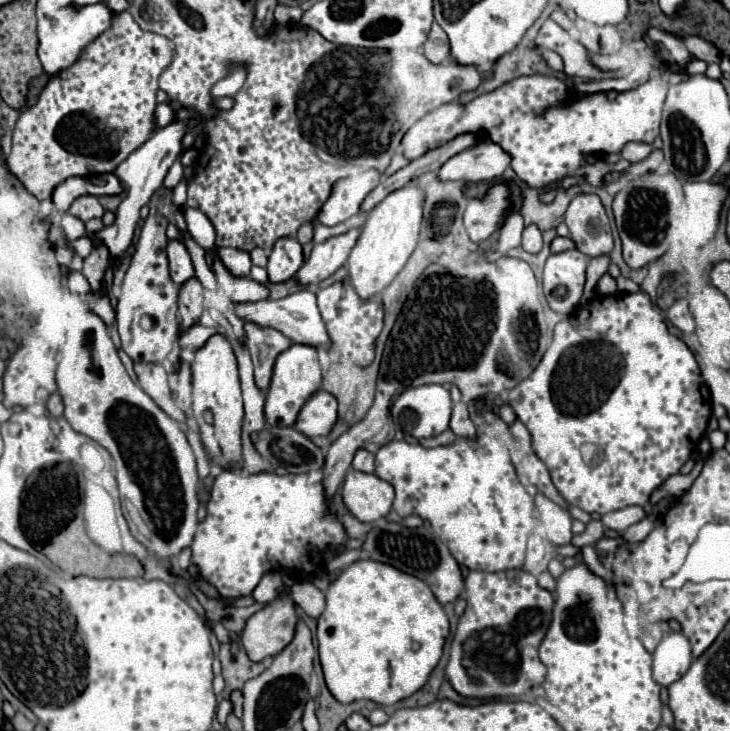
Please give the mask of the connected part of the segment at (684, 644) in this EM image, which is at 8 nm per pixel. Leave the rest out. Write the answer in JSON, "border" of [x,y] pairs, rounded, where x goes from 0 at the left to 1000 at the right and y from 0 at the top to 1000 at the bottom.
{"border":[[[914,865],[895,892],[895,927],[905,938],[930,930],[949,906],[947,881],[936,865]]]}

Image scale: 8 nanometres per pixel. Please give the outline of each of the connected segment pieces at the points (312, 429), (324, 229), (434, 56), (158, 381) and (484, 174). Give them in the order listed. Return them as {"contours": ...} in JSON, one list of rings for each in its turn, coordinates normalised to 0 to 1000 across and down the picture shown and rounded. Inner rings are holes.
{"contours":[[[[437,534],[412,558],[404,585],[410,591],[418,591],[418,596],[423,596],[423,599],[451,596],[462,572],[464,572],[464,566],[462,566],[459,542],[445,534]]],[[[432,301],[429,309],[432,309],[432,331],[442,331],[442,328],[448,328],[448,326],[453,326],[453,323],[459,323],[459,320],[470,320],[470,317],[475,315],[473,306],[445,309],[445,306],[440,306],[437,301]]],[[[593,30],[585,57],[579,60],[577,68],[579,68],[579,77],[593,88],[615,88],[618,85],[615,82],[615,55],[599,30]]],[[[185,498],[185,512],[190,520],[190,528],[210,544],[210,550],[237,575],[253,577],[253,566],[242,558],[237,539],[232,534],[229,509],[221,498]]],[[[662,194],[615,216],[596,235],[596,244],[601,249],[667,249],[681,246],[695,227],[697,211],[686,208],[686,202],[675,194]]]]}

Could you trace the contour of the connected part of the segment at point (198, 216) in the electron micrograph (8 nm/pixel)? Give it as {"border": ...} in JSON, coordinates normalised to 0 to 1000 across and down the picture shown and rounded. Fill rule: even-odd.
{"border":[[[253,282],[253,304],[256,304],[256,317],[262,320],[262,326],[273,337],[278,337],[278,334],[295,334],[292,306],[286,306],[286,301],[281,301],[278,290],[270,290],[270,287]]]}

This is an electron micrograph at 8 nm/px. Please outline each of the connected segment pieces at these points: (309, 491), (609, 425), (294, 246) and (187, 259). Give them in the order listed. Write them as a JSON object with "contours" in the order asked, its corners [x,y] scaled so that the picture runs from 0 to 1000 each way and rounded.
{"contours":[[[[305,643],[292,659],[284,706],[270,720],[270,731],[262,744],[262,769],[273,777],[275,791],[292,799],[305,818],[330,818],[344,815],[358,791],[374,780],[399,782],[396,788],[404,793],[429,793],[448,766],[473,755],[475,739],[478,733],[467,711],[453,700],[453,687],[442,662],[426,662],[421,648],[382,651],[374,646],[327,648],[322,643]]],[[[881,397],[867,399],[867,402],[840,402],[840,405],[829,405],[829,408],[818,405],[815,410],[807,410],[804,416],[793,419],[779,435],[774,435],[771,440],[766,440],[760,446],[758,468],[749,476],[749,482],[741,490],[741,498],[733,503],[733,509],[725,517],[719,517],[714,525],[708,525],[708,531],[697,534],[692,544],[695,544],[695,553],[705,561],[708,572],[722,583],[722,588],[727,594],[727,602],[730,602],[730,616],[736,618],[736,624],[752,640],[755,657],[758,657],[760,668],[766,670],[766,676],[777,684],[777,689],[790,692],[790,695],[796,695],[807,703],[832,703],[832,700],[851,698],[856,692],[867,692],[867,689],[870,692],[884,692],[889,687],[889,679],[916,651],[927,648],[933,643],[933,637],[944,629],[949,613],[958,607],[958,602],[963,599],[963,591],[968,588],[968,575],[971,575],[971,566],[974,566],[974,561],[971,561],[971,534],[963,523],[960,506],[952,495],[952,487],[936,471],[936,465],[916,457],[905,427],[895,421],[892,408]]],[[[401,326],[379,328],[379,334],[374,337],[374,342],[368,347],[368,361],[366,361],[368,386],[379,389],[379,386],[390,386],[390,383],[401,380],[407,375],[407,369],[412,367],[412,361],[415,361],[412,334]]],[[[232,328],[229,353],[232,353],[232,372],[234,372],[234,380],[237,380],[240,389],[248,391],[248,389],[253,389],[256,383],[262,383],[267,378],[262,350],[259,350],[256,339],[251,337],[251,331]]]]}

